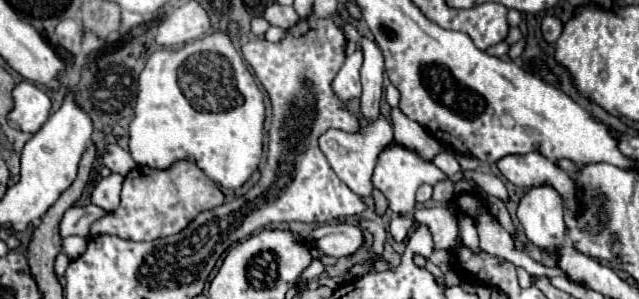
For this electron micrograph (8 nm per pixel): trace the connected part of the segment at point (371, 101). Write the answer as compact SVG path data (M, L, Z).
M344 24L344 36L362 46L364 64L362 64L362 96L360 96L360 114L368 124L376 122L380 116L378 102L382 96L382 76L384 76L384 58L376 42L362 38L356 30L356 24Z

